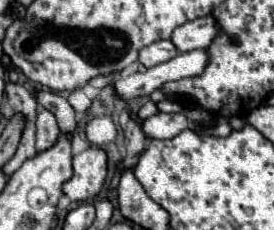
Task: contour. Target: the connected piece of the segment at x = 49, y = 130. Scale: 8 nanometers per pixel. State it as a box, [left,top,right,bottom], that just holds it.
[37,109,61,151]

